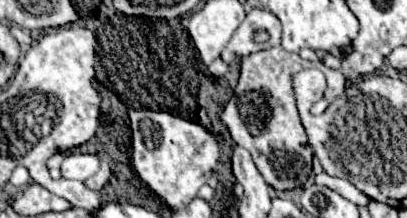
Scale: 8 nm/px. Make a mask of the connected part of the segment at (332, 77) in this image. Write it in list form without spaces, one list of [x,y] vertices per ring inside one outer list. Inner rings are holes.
[[[317,63],[315,67],[323,69],[325,71],[325,77],[327,77],[327,83],[331,83],[331,93],[337,93],[341,95],[345,91],[345,77],[341,71],[333,71],[333,69],[327,69],[323,63]]]

